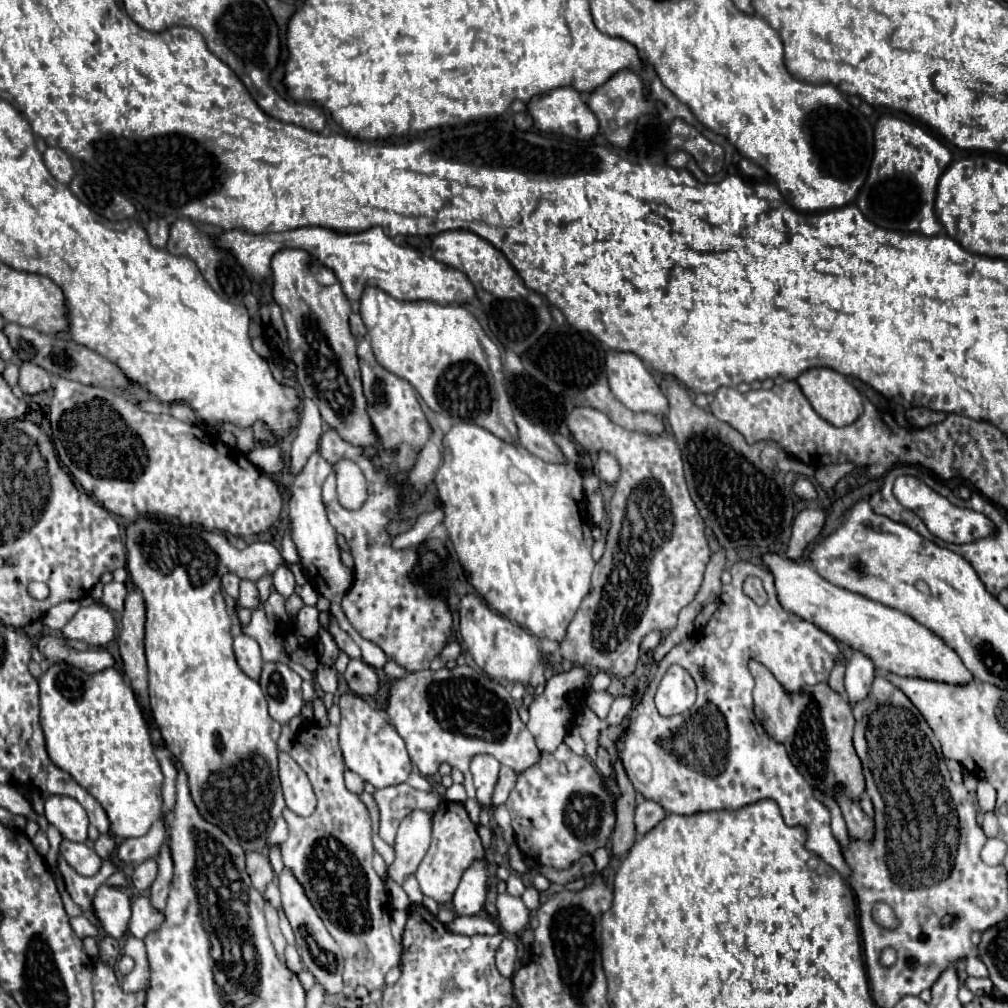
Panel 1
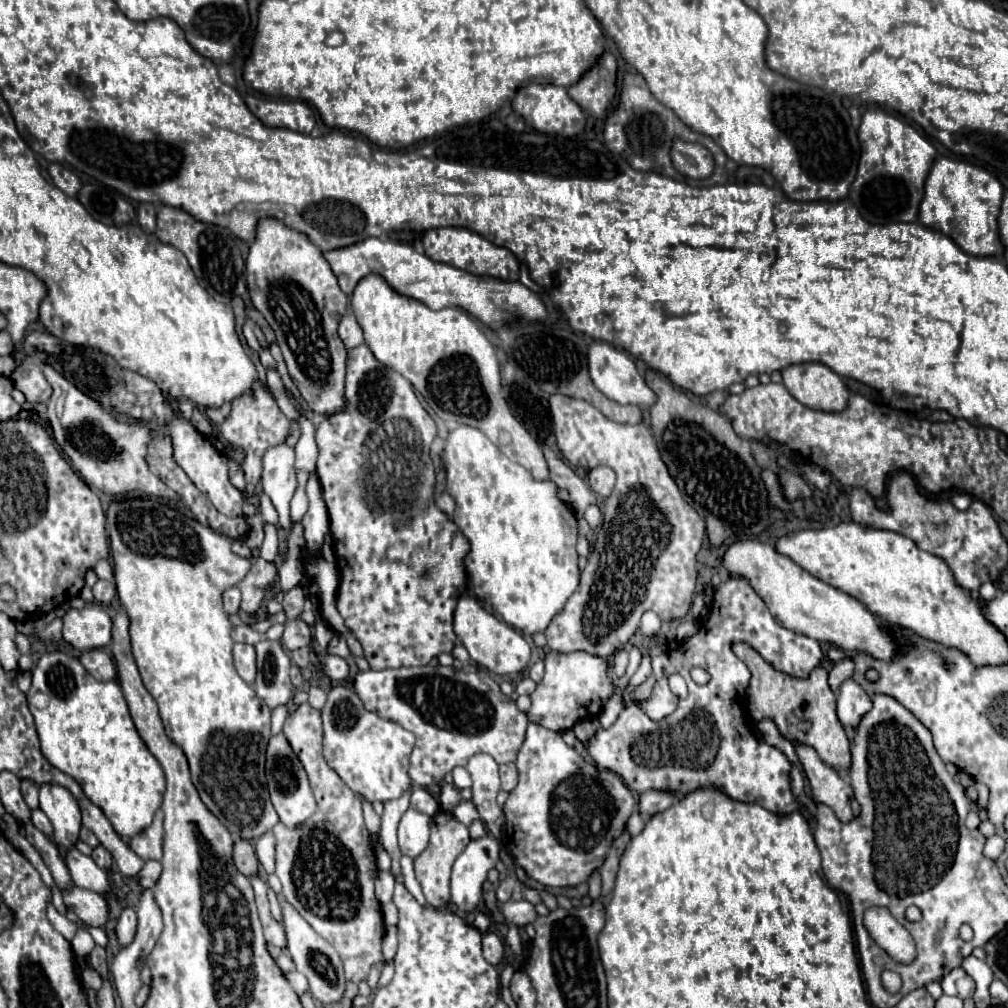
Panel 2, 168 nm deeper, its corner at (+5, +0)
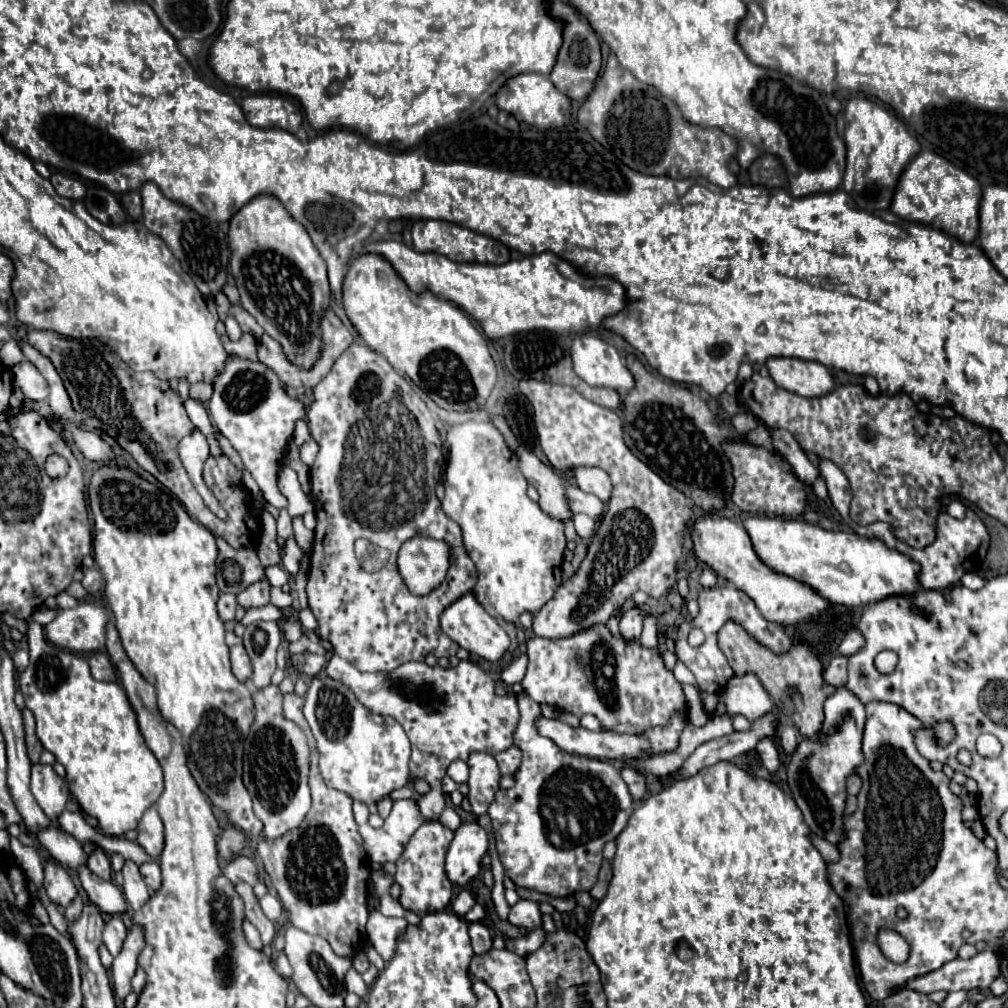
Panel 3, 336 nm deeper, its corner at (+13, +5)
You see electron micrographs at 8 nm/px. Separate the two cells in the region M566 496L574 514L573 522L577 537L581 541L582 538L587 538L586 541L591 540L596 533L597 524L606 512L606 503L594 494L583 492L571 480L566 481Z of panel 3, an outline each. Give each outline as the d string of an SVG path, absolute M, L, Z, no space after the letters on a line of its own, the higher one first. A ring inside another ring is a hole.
M571 480L566 481L566 496L572 514L585 513L587 516L590 516L596 524L600 522L604 512L606 512L606 503L599 500L594 494L583 492L583 490L580 490Z
M585 513L576 514L573 517L573 522L579 540L582 541L582 538L587 538L586 541L589 541L592 539L594 533L596 533L597 524L590 516Z

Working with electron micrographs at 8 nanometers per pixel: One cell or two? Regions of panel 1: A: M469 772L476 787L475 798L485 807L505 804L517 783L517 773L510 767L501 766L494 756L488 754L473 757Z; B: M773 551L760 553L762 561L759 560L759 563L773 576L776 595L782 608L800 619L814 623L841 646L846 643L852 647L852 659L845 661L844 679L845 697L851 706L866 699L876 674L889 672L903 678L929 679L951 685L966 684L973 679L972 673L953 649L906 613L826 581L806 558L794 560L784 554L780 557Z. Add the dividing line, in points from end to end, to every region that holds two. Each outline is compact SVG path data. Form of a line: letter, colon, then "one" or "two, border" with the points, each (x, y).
A: two, border (501, 766), (498, 769), (497, 781), (492, 791), (490, 800), (492, 806)
B: two, border (852, 652), (860, 651), (867, 656), (871, 660), (876, 673)

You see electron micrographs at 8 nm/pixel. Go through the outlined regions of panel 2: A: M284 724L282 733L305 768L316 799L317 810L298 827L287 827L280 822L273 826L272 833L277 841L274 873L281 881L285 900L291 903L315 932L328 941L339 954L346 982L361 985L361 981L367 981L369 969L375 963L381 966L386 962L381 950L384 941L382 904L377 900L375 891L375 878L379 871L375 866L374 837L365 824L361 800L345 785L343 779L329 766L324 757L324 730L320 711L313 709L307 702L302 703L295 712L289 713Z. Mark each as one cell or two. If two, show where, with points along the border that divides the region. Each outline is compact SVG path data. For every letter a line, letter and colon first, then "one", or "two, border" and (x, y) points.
A: one

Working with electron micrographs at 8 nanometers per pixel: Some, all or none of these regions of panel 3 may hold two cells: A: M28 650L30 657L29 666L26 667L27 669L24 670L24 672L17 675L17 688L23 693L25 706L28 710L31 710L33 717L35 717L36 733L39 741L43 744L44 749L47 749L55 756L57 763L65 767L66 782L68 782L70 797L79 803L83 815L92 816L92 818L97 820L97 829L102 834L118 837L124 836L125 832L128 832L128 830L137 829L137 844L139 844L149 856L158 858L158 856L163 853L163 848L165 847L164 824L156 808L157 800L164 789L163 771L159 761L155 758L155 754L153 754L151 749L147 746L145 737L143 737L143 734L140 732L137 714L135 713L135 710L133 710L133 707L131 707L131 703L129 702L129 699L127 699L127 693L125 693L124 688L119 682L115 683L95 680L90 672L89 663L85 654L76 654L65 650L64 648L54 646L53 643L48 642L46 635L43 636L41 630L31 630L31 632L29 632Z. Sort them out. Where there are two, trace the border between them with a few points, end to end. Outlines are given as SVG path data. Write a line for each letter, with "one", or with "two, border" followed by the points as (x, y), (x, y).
A: two, border (155, 805), (152, 804), (142, 814), (136, 828)

